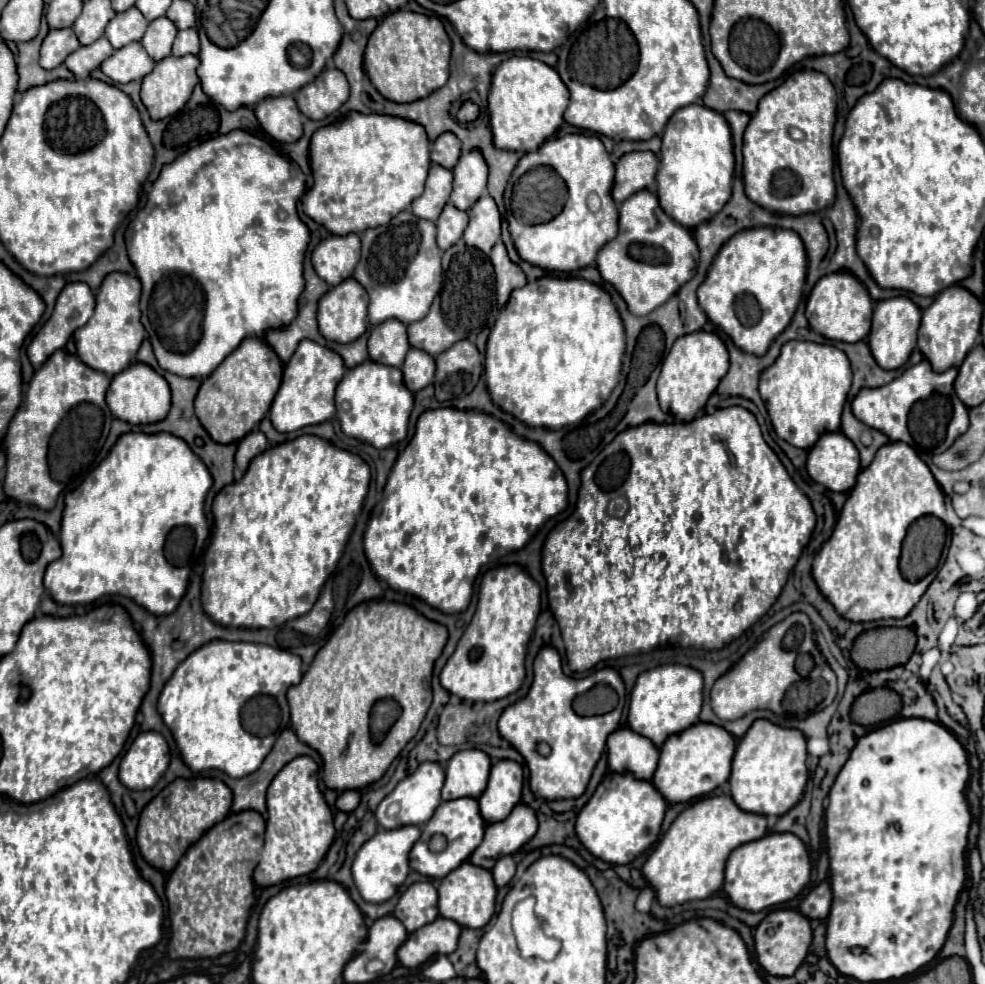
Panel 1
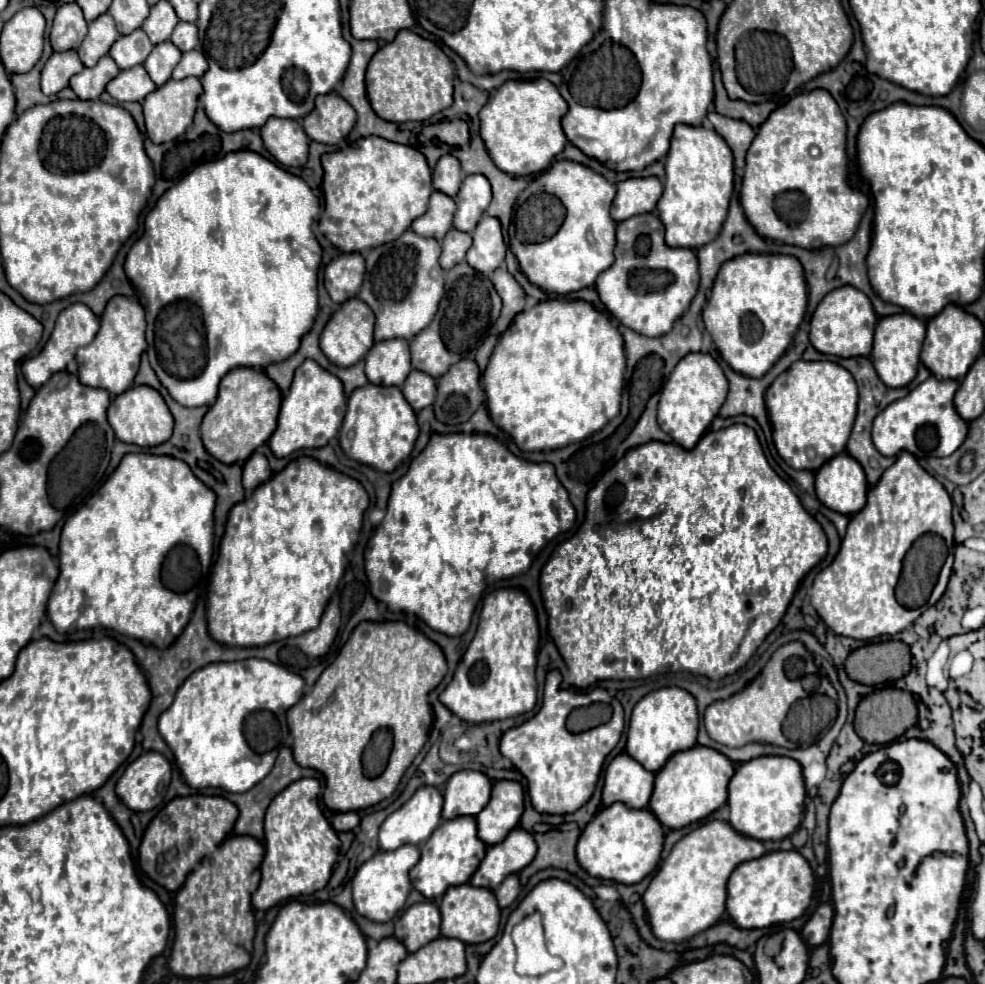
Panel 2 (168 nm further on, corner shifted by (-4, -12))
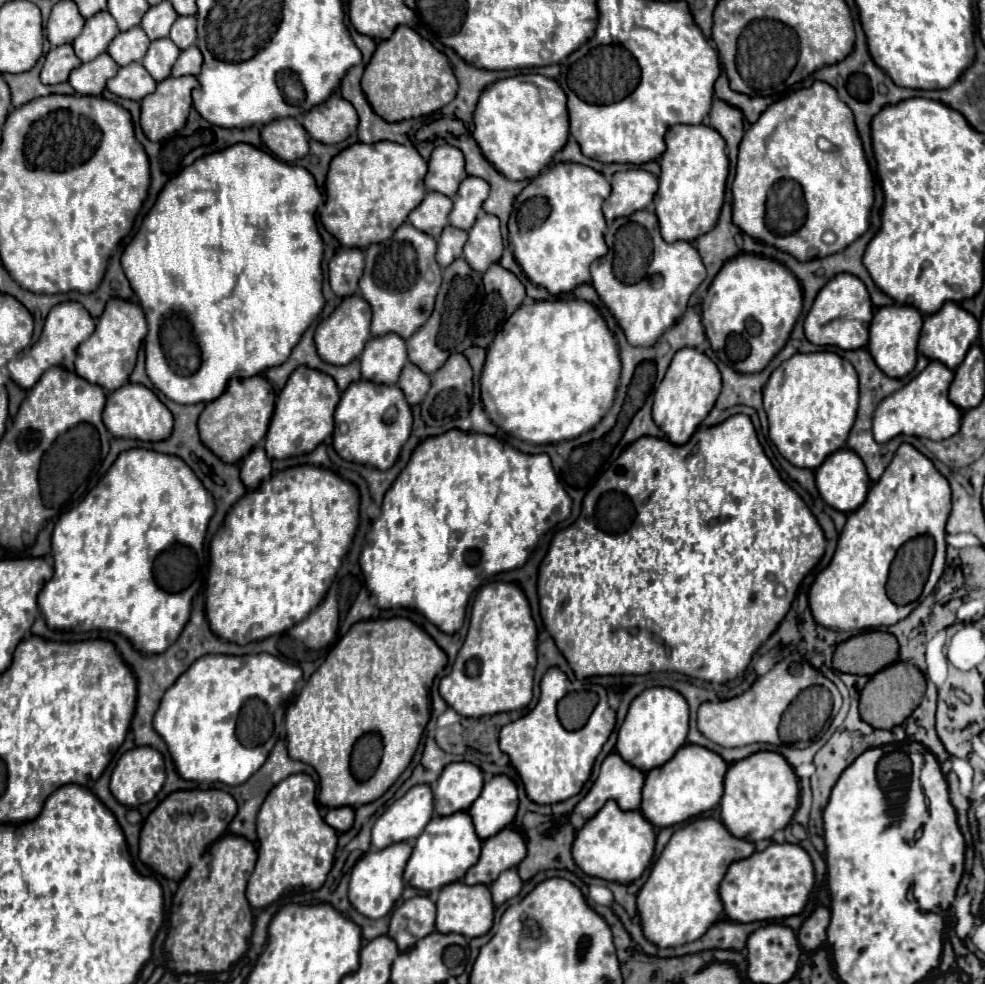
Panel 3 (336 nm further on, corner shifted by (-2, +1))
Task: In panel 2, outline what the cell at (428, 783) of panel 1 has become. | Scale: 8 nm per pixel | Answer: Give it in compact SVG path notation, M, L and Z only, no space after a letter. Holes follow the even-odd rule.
M423 785L423 789L417 789L403 807L399 807L395 813L391 813L383 821L383 825L379 829L379 847L383 851L391 851L405 843L419 845L419 843L427 841L427 837L431 837L435 827L441 823L441 807L443 807L443 793L439 789L435 789L433 785Z

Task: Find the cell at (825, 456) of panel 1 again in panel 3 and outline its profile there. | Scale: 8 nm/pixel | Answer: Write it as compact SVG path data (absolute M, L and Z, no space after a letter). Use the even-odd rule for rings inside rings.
M837 450L815 470L821 498L839 512L855 512L867 498L871 480L853 450Z

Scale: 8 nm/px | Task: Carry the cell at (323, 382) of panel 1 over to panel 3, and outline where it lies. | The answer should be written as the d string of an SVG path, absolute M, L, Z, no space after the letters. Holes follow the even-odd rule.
M307 366L295 370L277 398L275 414L265 436L265 452L269 452L269 458L285 460L315 450L333 432L333 412L339 398L341 392L331 376L309 370Z

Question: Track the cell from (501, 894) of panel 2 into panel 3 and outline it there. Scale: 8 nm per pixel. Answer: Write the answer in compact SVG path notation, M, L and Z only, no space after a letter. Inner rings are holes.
M511 868L509 872L501 872L501 876L489 886L489 890L493 894L493 902L499 906L499 904L503 904L503 902L519 896L521 886L523 886L523 882L517 876L517 870Z

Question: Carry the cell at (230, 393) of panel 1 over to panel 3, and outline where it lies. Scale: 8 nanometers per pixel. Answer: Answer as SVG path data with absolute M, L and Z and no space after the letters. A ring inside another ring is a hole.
M263 376L231 380L225 394L209 402L199 416L201 442L223 462L239 464L255 446L261 444L275 408L275 392Z

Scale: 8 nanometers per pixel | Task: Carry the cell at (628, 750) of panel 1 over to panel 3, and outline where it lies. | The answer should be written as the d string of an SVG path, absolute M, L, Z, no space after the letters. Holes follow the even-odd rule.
M617 752L609 754L599 770L587 796L573 808L573 814L581 814L585 820L593 818L607 800L617 800L619 808L633 810L641 804L641 788L645 774L631 768Z

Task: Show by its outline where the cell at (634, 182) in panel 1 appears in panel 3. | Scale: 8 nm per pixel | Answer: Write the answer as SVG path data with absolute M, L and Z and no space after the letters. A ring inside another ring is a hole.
M647 170L617 172L611 180L611 196L603 202L603 216L613 222L621 216L631 216L637 210L651 206L657 192L657 178Z

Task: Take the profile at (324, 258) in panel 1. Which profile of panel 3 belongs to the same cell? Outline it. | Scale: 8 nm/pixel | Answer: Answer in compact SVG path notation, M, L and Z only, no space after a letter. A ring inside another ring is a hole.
M343 248L339 250L333 260L329 262L329 282L333 292L339 298L353 296L359 292L359 278L365 268L363 252L357 248Z

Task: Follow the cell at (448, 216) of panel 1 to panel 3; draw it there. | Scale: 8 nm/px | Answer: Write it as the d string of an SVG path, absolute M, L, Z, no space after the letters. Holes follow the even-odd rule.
M445 226L441 238L437 240L437 264L441 268L449 266L455 258L459 258L463 254L463 246L467 240L467 232L453 228L453 226Z

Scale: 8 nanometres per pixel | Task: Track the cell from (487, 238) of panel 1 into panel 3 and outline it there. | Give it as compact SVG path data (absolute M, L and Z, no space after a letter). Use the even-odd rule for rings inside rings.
M481 212L477 216L477 222L469 230L469 240L465 244L463 258L475 272L485 272L491 264L499 262L503 254L503 238L499 220L493 214Z

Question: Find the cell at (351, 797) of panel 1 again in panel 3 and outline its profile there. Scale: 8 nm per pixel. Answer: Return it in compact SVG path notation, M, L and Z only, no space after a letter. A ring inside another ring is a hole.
M331 808L325 816L325 822L339 834L347 832L353 826L353 808Z

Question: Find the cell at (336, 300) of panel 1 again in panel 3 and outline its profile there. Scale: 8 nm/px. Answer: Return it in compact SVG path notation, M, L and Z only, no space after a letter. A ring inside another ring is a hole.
M359 294L345 298L335 308L335 312L317 326L317 330L315 330L317 354L321 356L321 360L325 360L329 364L335 364L335 366L349 364L351 360L355 360L361 354L365 342L371 338L369 326L371 326L371 308L369 308L367 300Z

